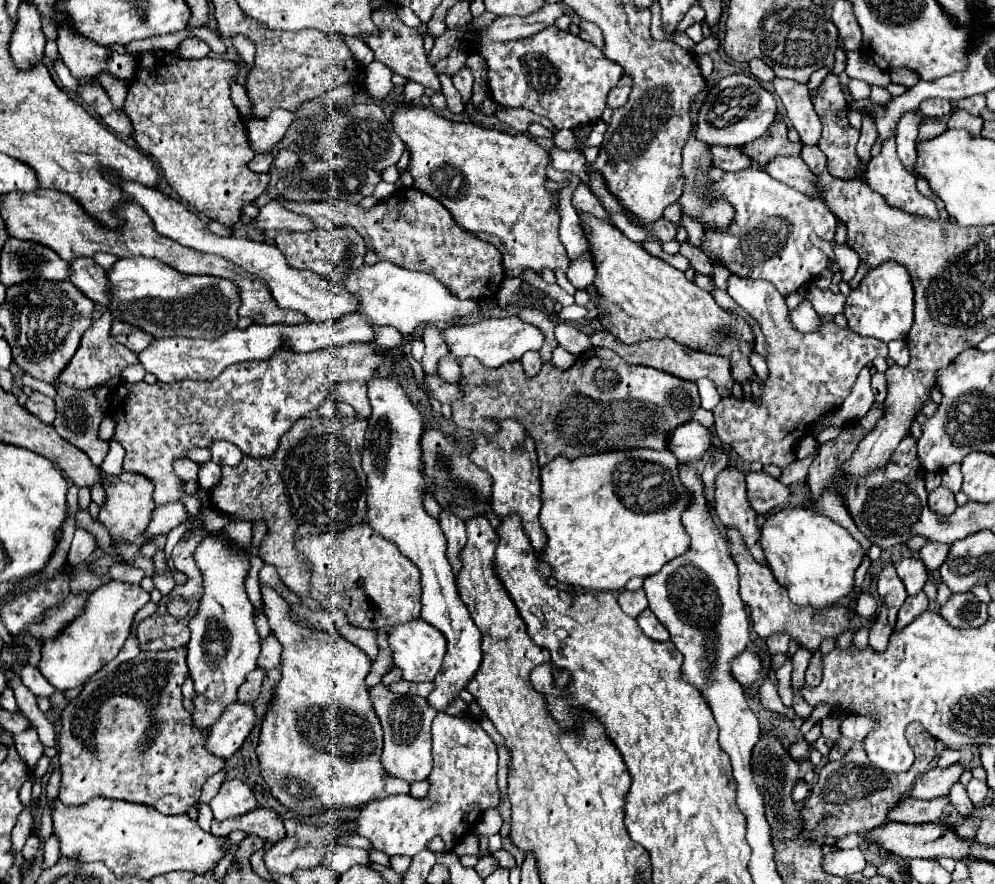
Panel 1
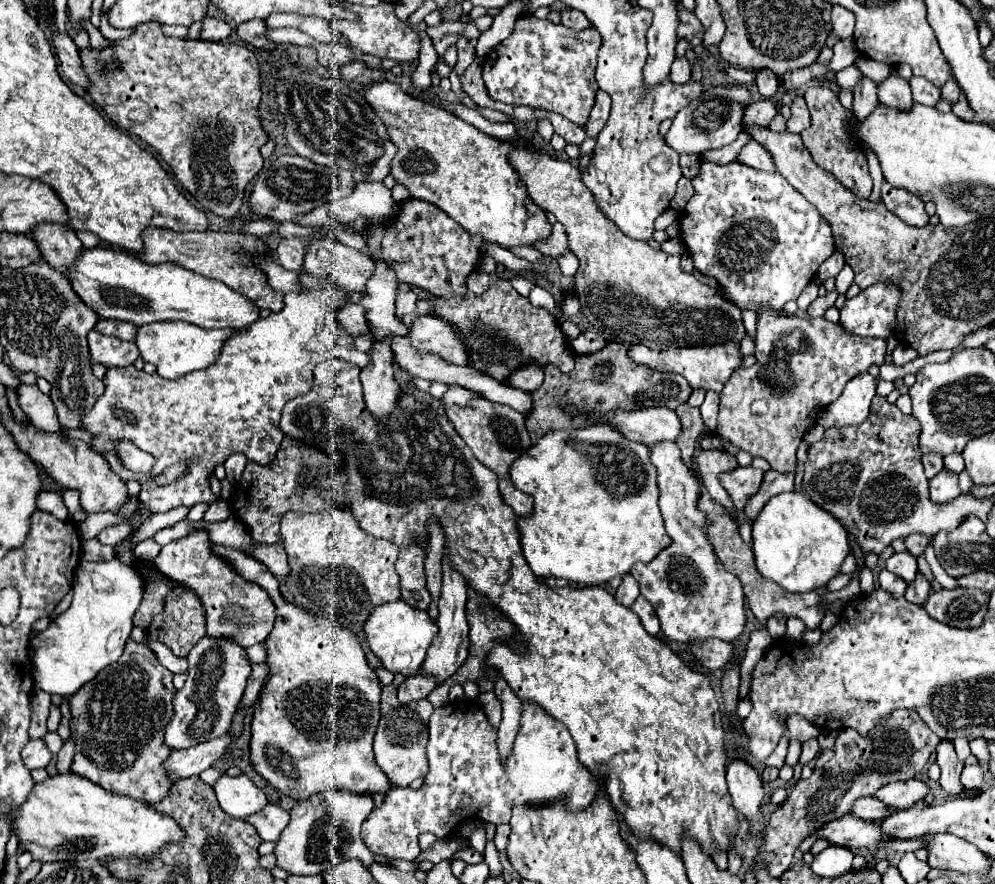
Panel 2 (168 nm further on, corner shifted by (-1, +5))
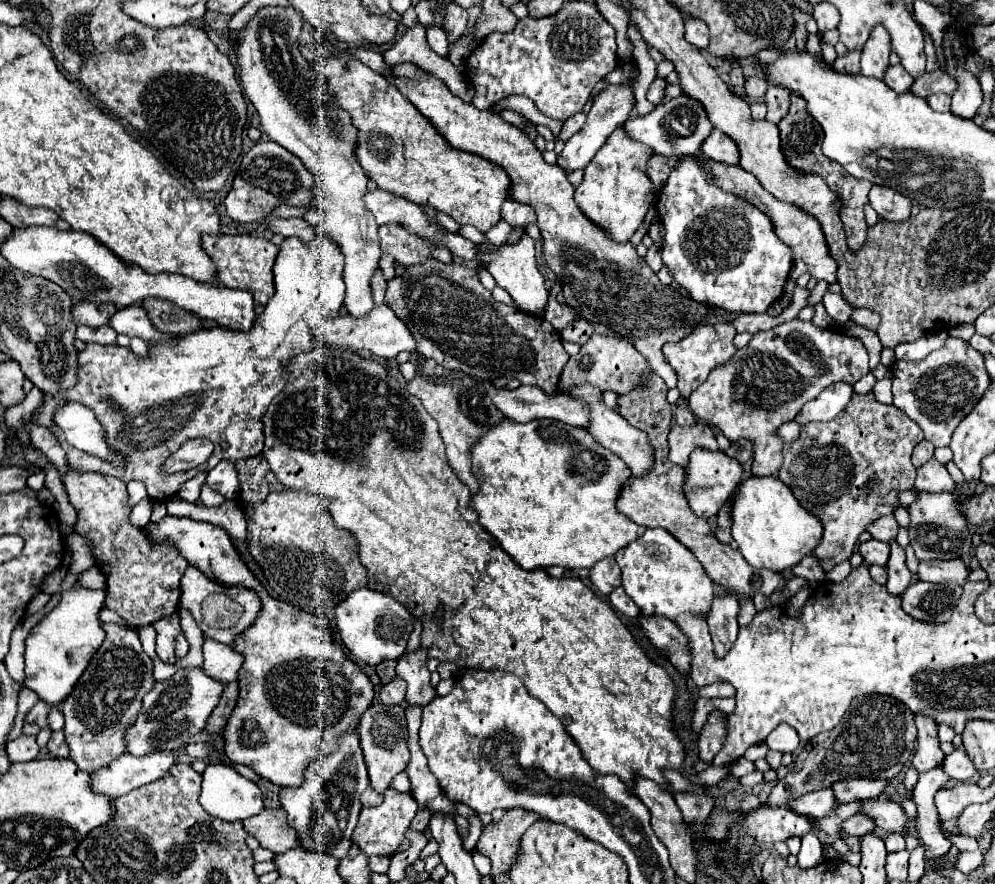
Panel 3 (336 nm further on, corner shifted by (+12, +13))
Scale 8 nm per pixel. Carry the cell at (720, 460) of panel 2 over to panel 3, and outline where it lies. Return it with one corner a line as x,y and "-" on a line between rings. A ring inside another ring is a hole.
697,421
691,427
671,425
671,433
667,437
667,443
669,443
669,459
677,465
687,465
689,453
695,447
705,447
711,451
719,449
713,429
703,421

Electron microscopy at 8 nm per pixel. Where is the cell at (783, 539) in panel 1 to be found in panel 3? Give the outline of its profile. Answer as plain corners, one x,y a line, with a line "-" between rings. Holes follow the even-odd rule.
751,475
739,481
731,493
731,533
739,545
741,555
753,567
765,567
771,571
791,569
819,545
823,525
811,513
801,509
791,489
779,481
779,477

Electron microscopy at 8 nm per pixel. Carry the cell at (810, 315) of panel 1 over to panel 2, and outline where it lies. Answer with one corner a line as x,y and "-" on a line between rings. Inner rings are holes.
812,281
812,283
804,289
804,293
798,297
798,309
806,311
806,307
808,307
816,297
818,297
818,285

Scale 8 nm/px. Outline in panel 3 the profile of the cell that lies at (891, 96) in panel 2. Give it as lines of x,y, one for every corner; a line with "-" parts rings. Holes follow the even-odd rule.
875,25
875,29
871,31
871,37
863,47
861,73
867,77
881,79
889,65
889,53
891,53
889,33
887,29
883,29
883,25

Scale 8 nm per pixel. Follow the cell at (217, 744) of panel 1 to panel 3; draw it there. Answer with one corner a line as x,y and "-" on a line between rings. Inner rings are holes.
171,751
151,753
145,757
133,757
125,753
123,757
111,761
111,765
91,773
91,791
103,793
111,799
121,797
149,781
163,777
175,763

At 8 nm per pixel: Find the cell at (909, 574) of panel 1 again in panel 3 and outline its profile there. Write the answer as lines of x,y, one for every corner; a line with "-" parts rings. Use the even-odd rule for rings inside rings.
869,539
865,543
859,543
859,553
867,565
887,565
889,545
883,541

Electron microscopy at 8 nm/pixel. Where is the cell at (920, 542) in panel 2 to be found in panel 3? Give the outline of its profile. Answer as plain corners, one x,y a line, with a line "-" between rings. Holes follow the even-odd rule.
879,517
879,521
873,521
867,531
871,533
873,539
877,541
889,541
889,539
895,539
897,537
897,521
895,517

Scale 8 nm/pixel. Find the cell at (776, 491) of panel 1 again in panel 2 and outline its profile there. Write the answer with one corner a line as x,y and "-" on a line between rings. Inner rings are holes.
740,467
730,473
722,473
720,481
730,493
736,509
744,511
744,505
748,503
748,499
760,491
760,485
764,481
764,471
754,467

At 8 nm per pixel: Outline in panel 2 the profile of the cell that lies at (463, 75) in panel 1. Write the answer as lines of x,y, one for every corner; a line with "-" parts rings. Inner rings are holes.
458,39
456,47
458,47
458,63
454,65
454,71
462,75
474,61
474,47
470,45
468,39

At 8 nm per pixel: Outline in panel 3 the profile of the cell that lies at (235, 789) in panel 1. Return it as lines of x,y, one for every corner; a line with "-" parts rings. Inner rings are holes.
209,763
203,773
203,791
201,791
201,805
213,817
223,821
245,821
257,815
263,809
263,795
257,783
239,775
233,767
223,763

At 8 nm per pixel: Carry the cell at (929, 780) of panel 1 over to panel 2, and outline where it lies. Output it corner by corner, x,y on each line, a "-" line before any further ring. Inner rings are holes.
912,779
912,781
898,781
898,783
884,785
882,789
876,791
874,797
888,803
890,807
908,809
908,807
914,807
914,805
922,803
928,793
930,793
928,783
924,783
920,779

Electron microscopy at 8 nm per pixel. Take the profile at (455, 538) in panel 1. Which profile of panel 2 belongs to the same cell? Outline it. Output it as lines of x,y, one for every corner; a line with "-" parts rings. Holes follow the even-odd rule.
444,557
442,561
442,567
444,567
444,573
442,573
442,593
440,593
440,603
438,603
438,609
440,609
440,615
438,615
438,627
440,627
440,633
436,637
436,641
432,643
432,647
428,649
428,657
420,669
420,673
426,673
426,675
434,675
438,683
442,683
444,679
448,679
450,675
454,675
458,671
458,667
466,661
468,657
468,623
466,623
466,583
464,583
464,577
462,573
454,571
452,567
452,559
450,557

